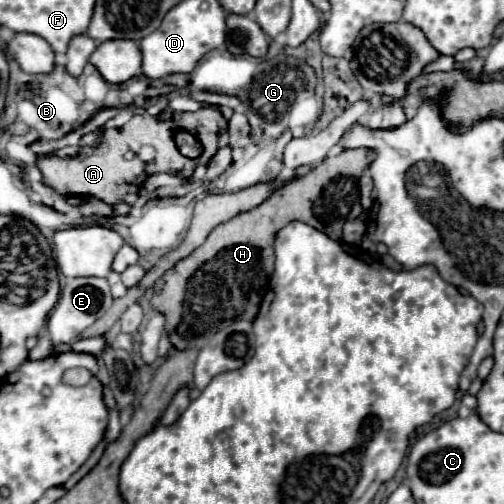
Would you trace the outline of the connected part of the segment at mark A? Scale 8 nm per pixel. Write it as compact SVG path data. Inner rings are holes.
M164 111L160 117L150 117L148 113L142 115L134 115L130 123L124 125L124 129L118 129L114 133L104 133L104 141L94 147L92 151L84 151L74 159L60 159L56 155L44 157L38 161L38 167L44 175L44 183L50 185L54 191L58 191L60 195L80 195L80 197L96 197L108 205L116 205L124 199L126 193L138 193L140 187L132 187L132 161L128 161L126 165L126 157L128 153L132 153L132 147L142 147L144 143L152 145L156 149L156 167L152 165L144 165L142 169L142 177L154 175L154 173L172 173L178 175L182 179L190 179L196 165L204 163L210 153L206 153L200 159L188 159L184 157L176 143L174 143L174 129L180 129L186 125L178 125L176 123L176 115L168 115L168 111ZM128 169L128 171L126 171Z

